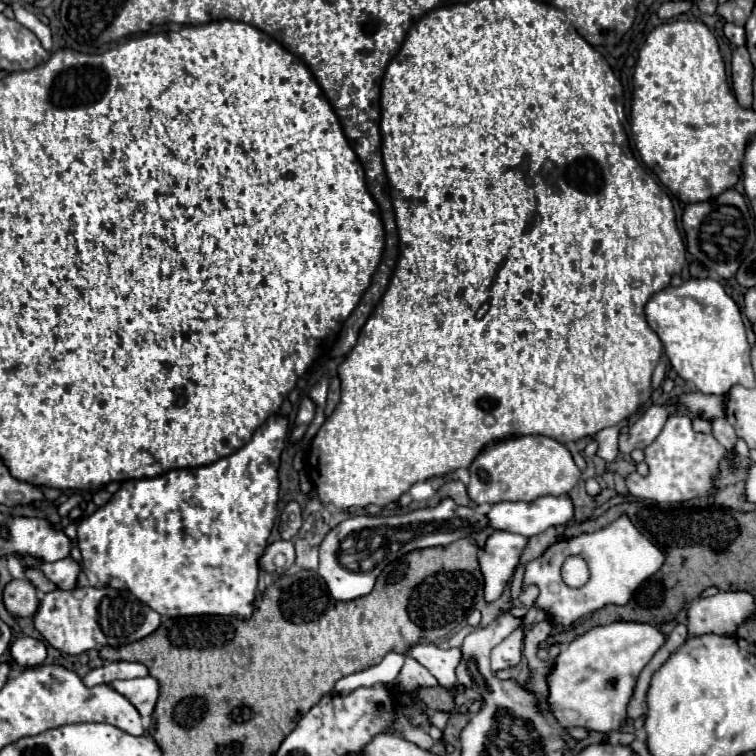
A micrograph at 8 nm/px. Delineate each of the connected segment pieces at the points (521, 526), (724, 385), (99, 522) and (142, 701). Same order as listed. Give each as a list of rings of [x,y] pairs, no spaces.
[[[569,495],[539,497],[533,503],[497,503],[487,513],[491,527],[533,537],[549,527],[567,525],[575,515]]]
[[[689,279],[677,287],[655,293],[645,315],[649,327],[659,335],[665,353],[679,377],[691,381],[703,393],[727,395],[731,385],[755,385],[749,342],[741,311],[715,279]]]
[[[275,413],[271,415],[251,437],[251,441],[243,447],[237,449],[233,455],[223,457],[211,465],[197,467],[197,469],[171,469],[163,475],[151,477],[151,479],[133,479],[125,481],[121,489],[111,497],[111,501],[97,509],[91,517],[83,519],[77,527],[77,539],[79,539],[79,549],[83,557],[83,573],[89,579],[91,587],[113,587],[113,589],[127,589],[131,591],[139,601],[155,609],[159,615],[165,617],[189,617],[189,615],[231,615],[237,619],[249,619],[253,613],[253,601],[257,593],[257,579],[259,579],[259,559],[267,547],[269,533],[275,525],[277,517],[277,499],[279,499],[279,463],[281,463],[281,453],[285,447],[285,437],[287,437],[287,427],[289,421],[287,417]]]
[[[153,677],[141,679],[127,679],[127,681],[113,681],[111,687],[119,691],[123,697],[131,701],[131,705],[139,711],[141,717],[149,717],[155,709],[159,697],[159,683]]]

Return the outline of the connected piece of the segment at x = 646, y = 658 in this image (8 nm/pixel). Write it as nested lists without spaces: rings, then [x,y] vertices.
[[[627,621],[593,627],[591,631],[569,643],[567,649],[555,657],[553,671],[547,677],[551,693],[549,705],[557,723],[561,727],[585,727],[587,731],[599,731],[599,733],[621,729],[623,721],[627,721],[627,705],[637,685],[637,677],[663,643],[665,635],[659,631],[659,627],[649,623],[627,623]]]

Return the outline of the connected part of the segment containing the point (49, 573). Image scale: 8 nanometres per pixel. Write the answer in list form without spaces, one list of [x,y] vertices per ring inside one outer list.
[[[23,555],[21,563],[23,563],[23,567],[37,567],[37,569],[41,569],[41,573],[49,581],[53,581],[59,589],[75,589],[77,587],[77,579],[79,579],[81,567],[71,557],[59,559],[55,563],[47,563],[43,559],[37,559],[37,557],[31,557],[31,555]]]

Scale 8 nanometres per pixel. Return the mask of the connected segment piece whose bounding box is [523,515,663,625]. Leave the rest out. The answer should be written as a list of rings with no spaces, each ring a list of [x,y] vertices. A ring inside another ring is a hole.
[[[623,515],[595,533],[581,533],[577,537],[557,541],[555,545],[551,545],[539,559],[529,561],[525,565],[523,585],[535,583],[539,587],[541,593],[539,593],[535,605],[541,611],[545,611],[549,617],[553,617],[555,625],[571,625],[577,619],[581,619],[609,603],[625,605],[631,599],[631,595],[635,593],[635,589],[645,579],[655,575],[661,569],[661,565],[663,565],[663,553],[635,529],[635,525],[629,521],[629,517]],[[571,555],[583,557],[587,561],[587,567],[591,573],[591,579],[581,589],[567,587],[561,579],[561,565]]]

